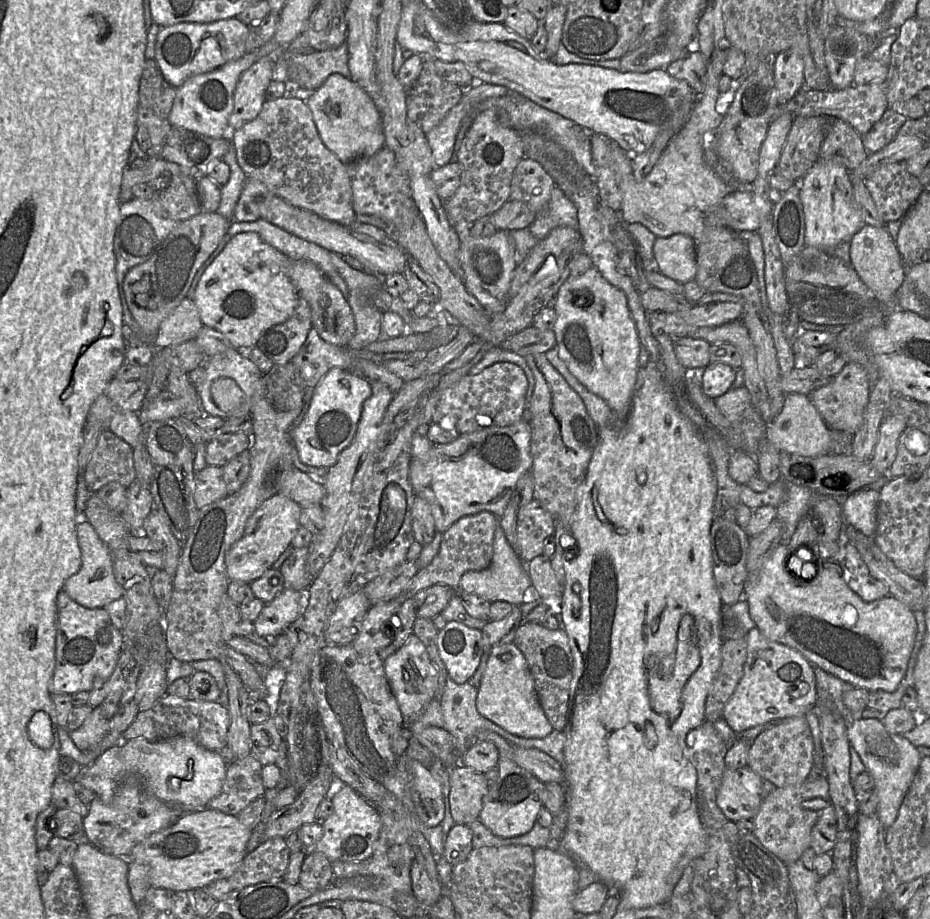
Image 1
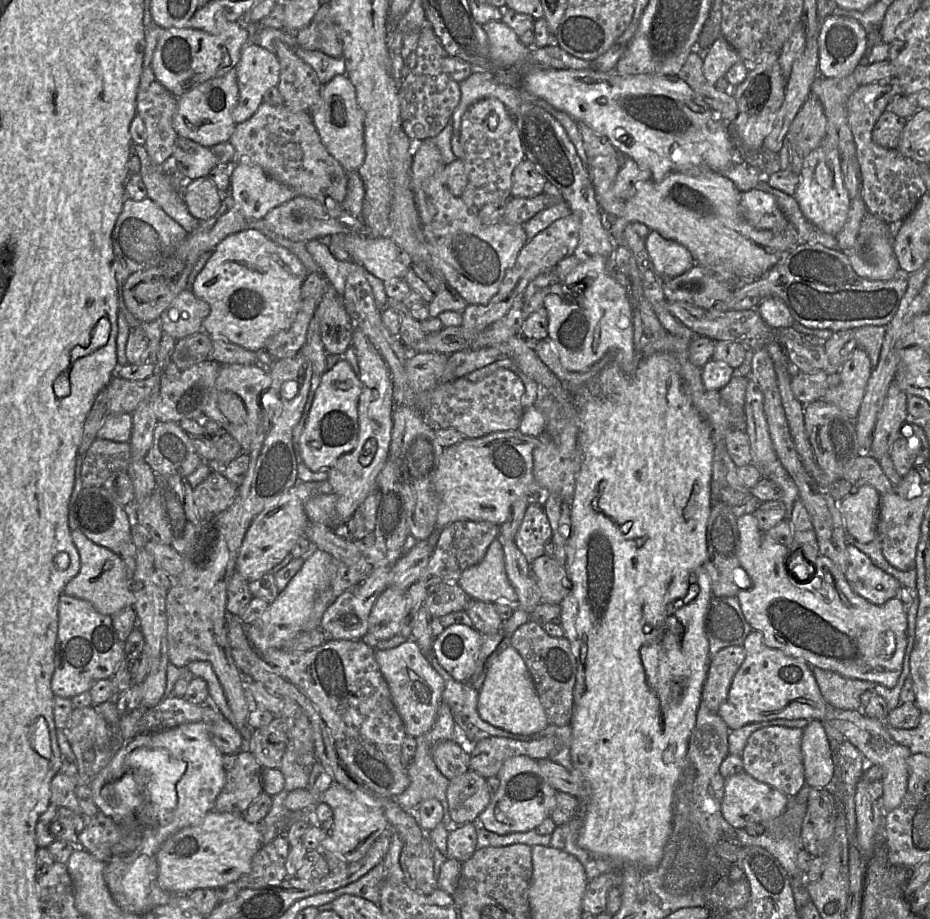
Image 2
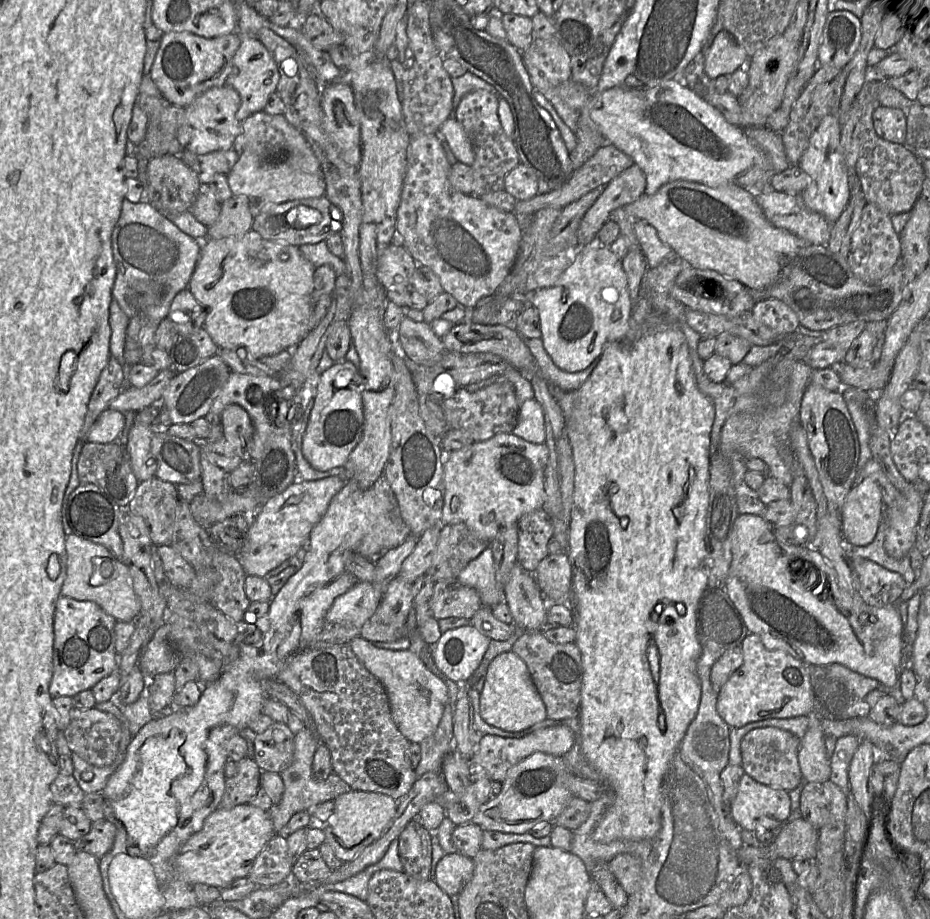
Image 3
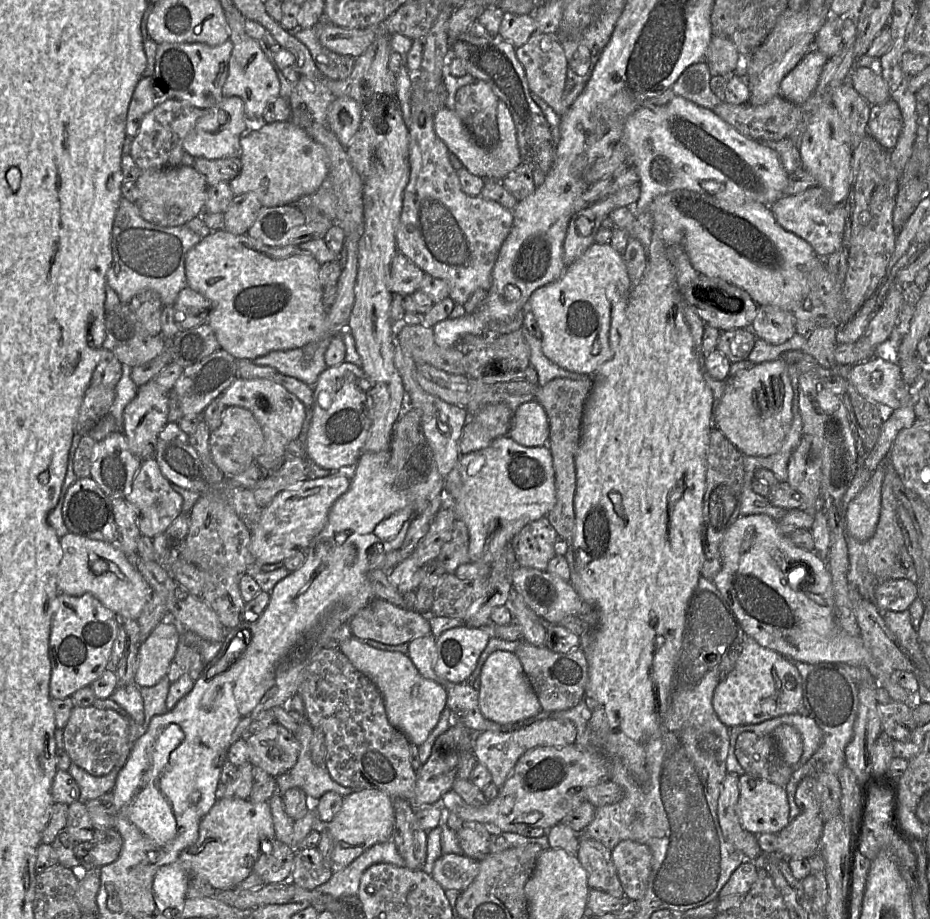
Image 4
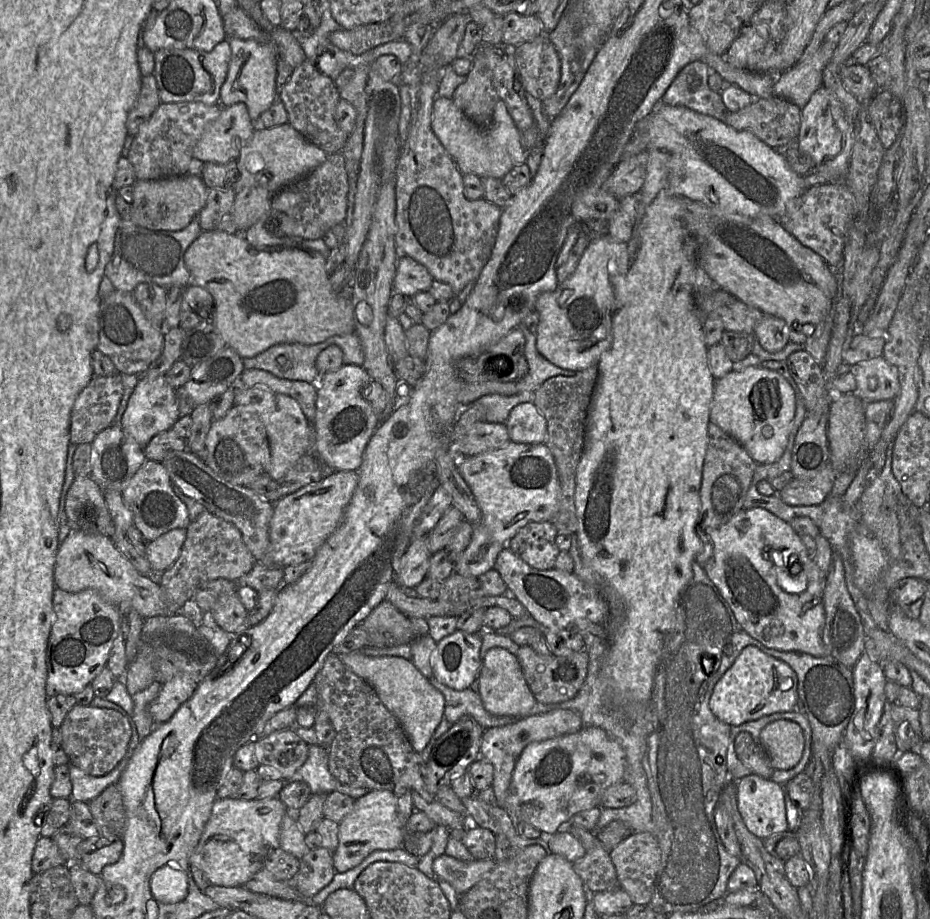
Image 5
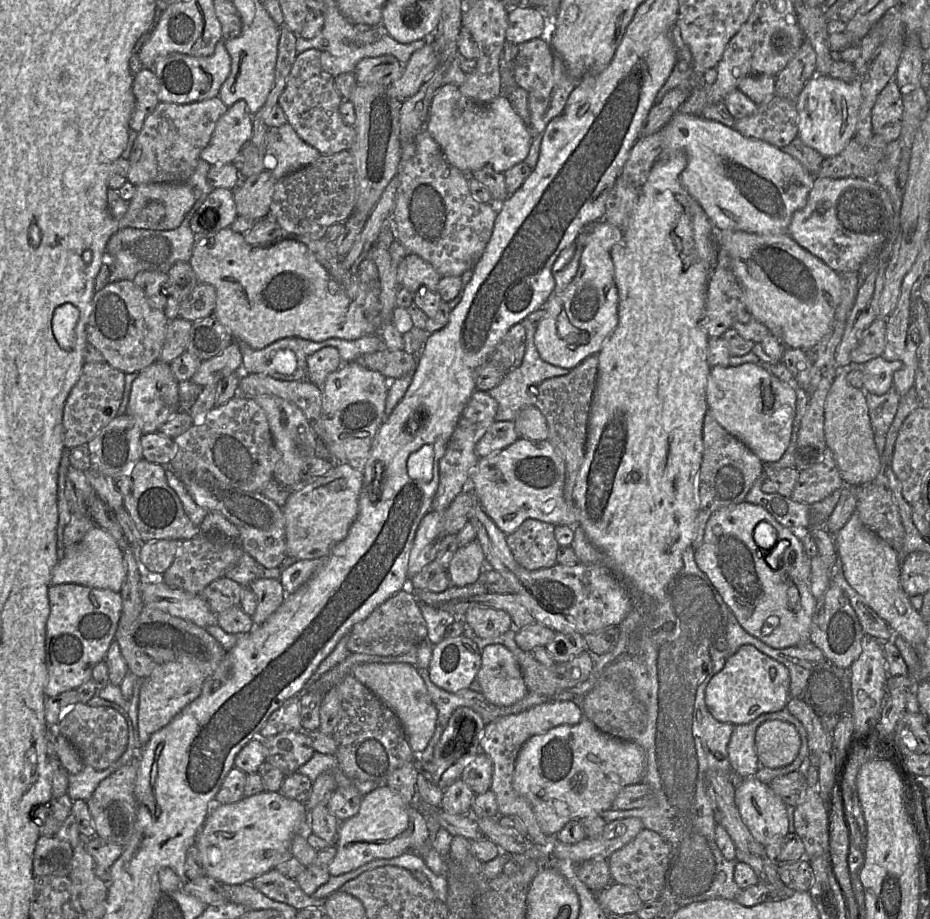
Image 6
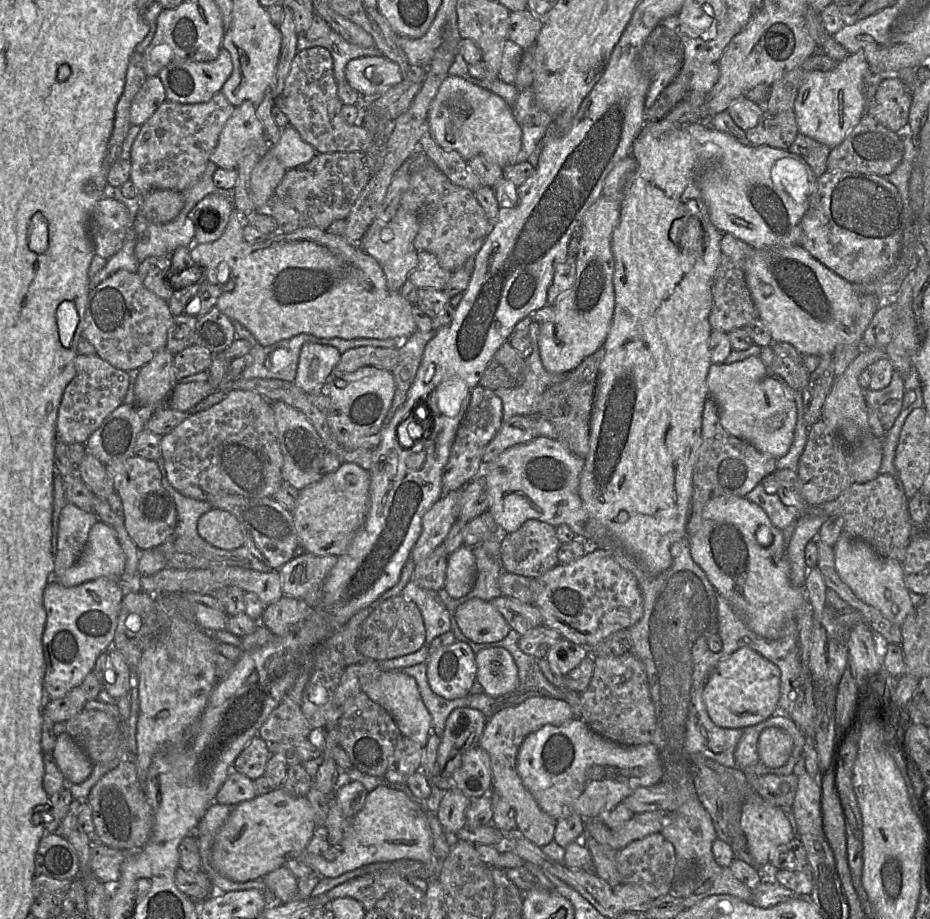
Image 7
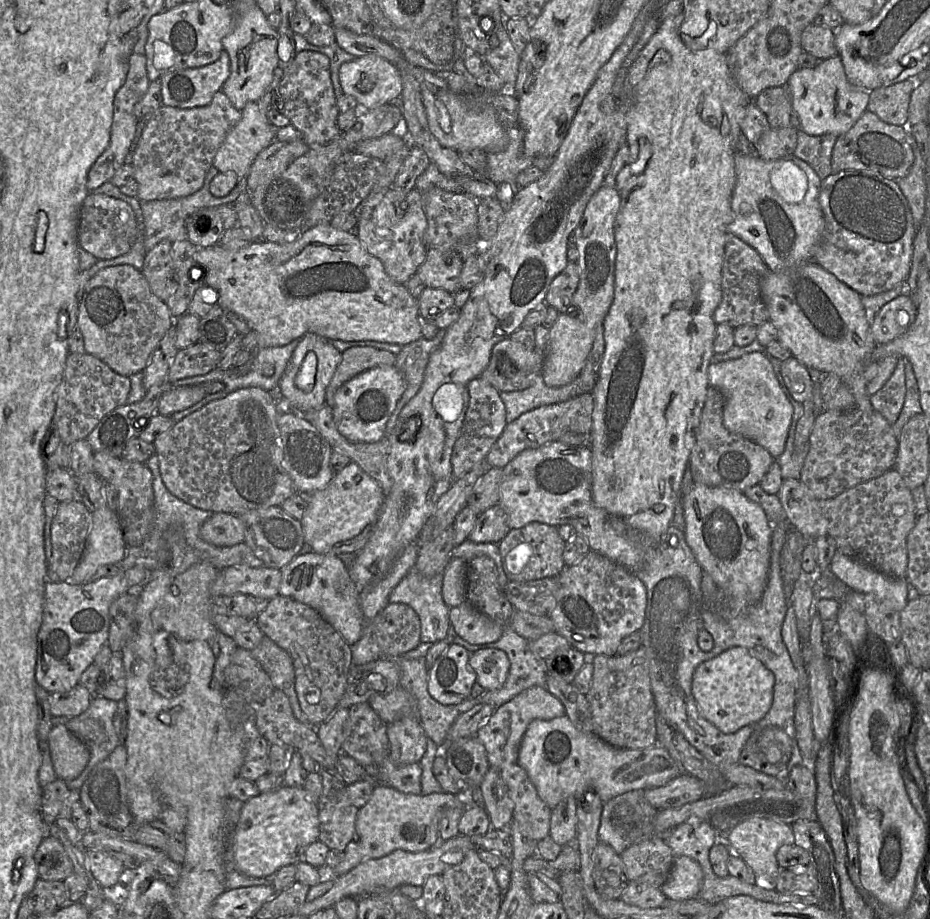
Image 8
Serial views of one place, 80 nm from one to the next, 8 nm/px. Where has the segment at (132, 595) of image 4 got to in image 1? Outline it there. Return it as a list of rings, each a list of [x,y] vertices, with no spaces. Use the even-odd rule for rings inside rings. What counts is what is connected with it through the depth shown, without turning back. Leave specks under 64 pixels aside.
[[[83,513],[78,514],[76,532],[81,550],[81,567],[76,574],[66,580],[62,590],[84,607],[104,608],[113,600],[123,597],[123,590],[115,579],[112,554]]]

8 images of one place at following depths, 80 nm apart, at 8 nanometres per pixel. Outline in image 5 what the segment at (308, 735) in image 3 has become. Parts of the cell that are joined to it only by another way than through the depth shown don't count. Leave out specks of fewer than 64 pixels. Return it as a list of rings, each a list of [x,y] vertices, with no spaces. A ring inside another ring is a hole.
[[[309,745],[305,763],[286,782],[304,782],[312,794],[334,791],[346,794],[353,799],[364,796],[369,791],[365,788],[352,787],[339,782],[328,768],[328,749],[321,745]]]

